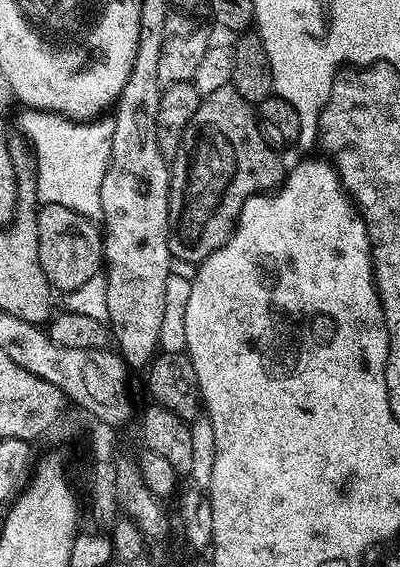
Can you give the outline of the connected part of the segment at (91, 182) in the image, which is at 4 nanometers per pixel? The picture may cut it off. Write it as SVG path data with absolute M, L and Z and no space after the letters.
M46 110L19 111L20 131L36 155L36 197L41 203L62 204L96 220L102 215L102 176L112 155L112 120L73 120Z

